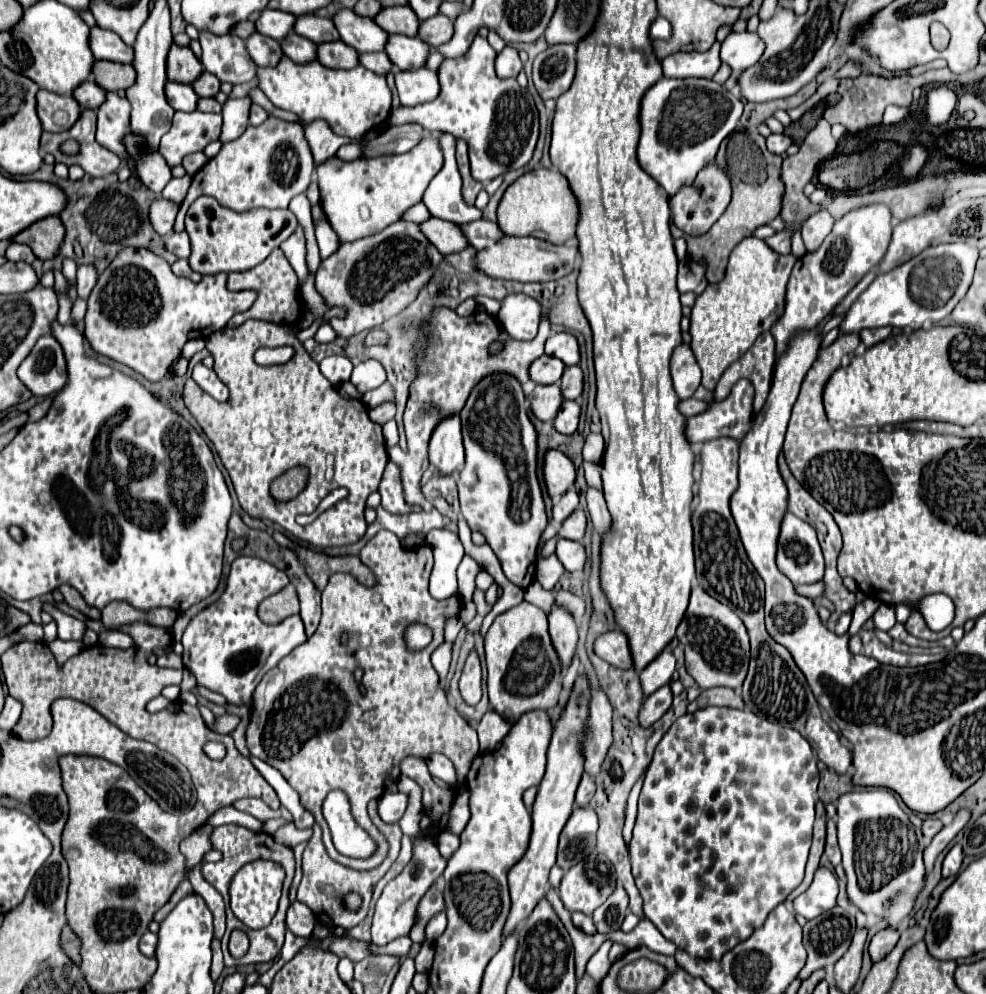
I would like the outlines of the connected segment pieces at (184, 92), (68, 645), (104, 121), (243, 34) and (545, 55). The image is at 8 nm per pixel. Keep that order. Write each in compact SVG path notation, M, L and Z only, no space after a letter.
M168 82L168 84L164 86L164 94L166 94L168 104L170 104L174 110L182 110L182 112L192 112L192 110L196 110L198 96L196 96L196 92L192 90L190 84Z
M56 639L48 644L51 652L55 656L55 659L59 666L62 666L69 658L80 653L84 648L83 642L80 641L63 641Z
M106 92L106 100L98 108L96 140L104 148L116 152L130 166L132 160L126 156L126 150L122 148L122 136L128 130L130 130L130 102L126 98L120 98L116 92Z
M245 21L238 23L232 30L231 34L237 35L242 39L248 38L251 34L255 32L254 23L251 21Z
M552 44L534 58L532 82L542 100L558 98L574 80L576 46Z

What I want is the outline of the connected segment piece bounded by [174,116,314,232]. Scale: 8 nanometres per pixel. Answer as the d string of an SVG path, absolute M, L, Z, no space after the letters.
M268 116L266 122L258 128L248 126L238 140L222 144L220 152L212 160L208 160L198 170L198 174L192 176L192 186L178 210L174 232L184 230L186 210L202 194L214 196L222 206L236 212L250 208L288 208L290 200L308 188L312 172L314 160L302 126L284 122L276 116Z

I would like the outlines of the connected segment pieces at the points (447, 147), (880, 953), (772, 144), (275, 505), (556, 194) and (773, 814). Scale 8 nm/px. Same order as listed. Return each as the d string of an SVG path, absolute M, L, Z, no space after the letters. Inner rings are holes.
M442 134L440 146L444 152L444 166L442 170L430 180L422 202L428 208L428 212L436 218L454 222L454 224L466 224L470 220L482 218L482 212L476 206L470 206L462 198L462 178L456 166L456 138Z
M880 930L880 932L870 940L870 944L868 944L868 954L870 954L872 962L880 962L880 960L884 960L884 958L892 952L892 948L896 946L898 936L900 936L900 932Z
M770 134L766 138L766 148L774 154L784 154L790 144L792 144L792 140L786 134Z
M246 320L238 328L222 328L206 338L206 348L210 350L214 358L212 370L218 374L218 378L228 386L230 390L230 402L220 404L216 402L208 392L204 392L198 384L188 378L184 385L184 402L196 422L202 426L206 436L214 442L230 478L236 488L236 494L240 498L240 506L254 518L270 518L272 522L280 524L286 532L292 536L304 540L306 544L314 548L328 548L328 546L344 546L358 542L368 524L364 520L364 504L366 498L378 490L382 472L388 462L388 454L384 448L384 438L382 438L382 426L372 422L368 418L368 408L360 400L344 400L330 382L322 376L318 370L318 364L310 358L310 354L302 348L302 344L296 340L296 332L290 330L288 326L276 326L266 320ZM260 346L292 346L296 354L280 366L258 366L254 362L254 352ZM326 454L334 454L334 476L332 480L326 480ZM292 466L308 466L310 478L306 488L288 502L274 502L270 496L270 482L278 476L284 474ZM334 488L348 488L348 498L340 500L336 506L326 510L312 522L312 526L300 526L296 524L298 514L310 514L314 508L320 504L320 500L327 496Z
M534 168L516 178L498 202L498 226L506 236L534 236L550 244L564 244L574 238L578 204L566 186L566 178L554 168Z
M708 706L696 710L694 714L680 716L670 730L660 740L654 758L648 766L644 786L638 800L638 818L634 826L634 836L630 842L630 860L632 860L632 874L636 878L636 886L644 898L644 916L678 948L690 952L698 958L714 958L720 960L730 948L738 942L746 940L756 928L762 926L766 916L786 900L790 890L794 890L804 878L804 866L808 860L808 850L812 842L812 824L814 824L814 804L816 804L816 790L818 790L818 758L814 756L810 744L804 740L802 734L794 732L792 728L784 728L772 724L750 710L734 710L734 708L718 708Z

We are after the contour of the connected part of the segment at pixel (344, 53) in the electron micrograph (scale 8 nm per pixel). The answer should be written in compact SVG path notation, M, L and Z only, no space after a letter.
M342 40L336 42L324 42L316 48L316 60L326 68L342 68L350 70L358 66L358 52L350 46L346 46Z

